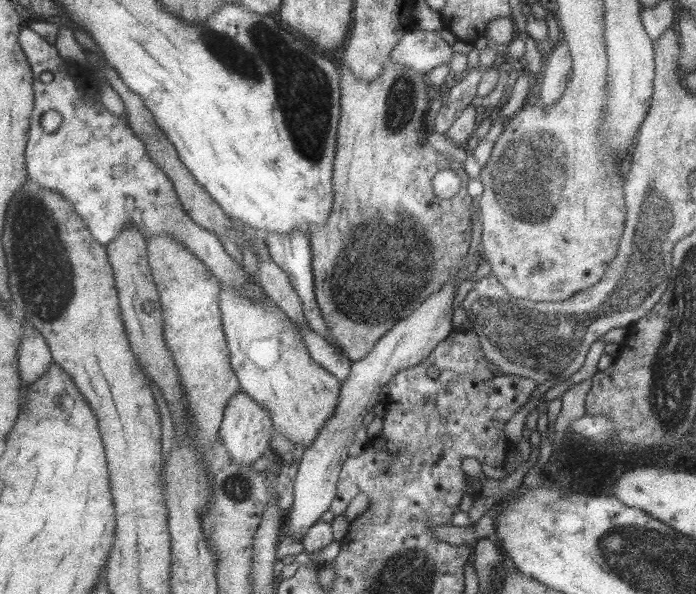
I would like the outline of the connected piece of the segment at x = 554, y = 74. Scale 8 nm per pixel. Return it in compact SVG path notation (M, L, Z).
M560 38L555 45L550 60L544 64L534 95L534 99L544 108L554 106L562 98L568 84L568 72L573 66L568 42Z

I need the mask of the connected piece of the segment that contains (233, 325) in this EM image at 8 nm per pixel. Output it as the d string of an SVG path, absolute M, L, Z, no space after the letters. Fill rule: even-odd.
M220 282L220 317L224 336L228 343L230 365L240 381L240 389L246 395L259 403L268 413L273 425L273 433L279 433L290 440L294 446L308 448L320 435L328 420L335 416L337 403L341 392L341 382L332 376L318 362L314 362L310 352L304 346L304 338L300 336L299 328L282 312L272 298L264 292L260 300L250 302L246 296L230 288L228 284Z

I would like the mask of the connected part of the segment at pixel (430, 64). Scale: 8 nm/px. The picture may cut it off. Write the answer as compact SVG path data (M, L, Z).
M412 27L400 39L389 61L426 75L432 68L450 65L454 52L438 31Z

